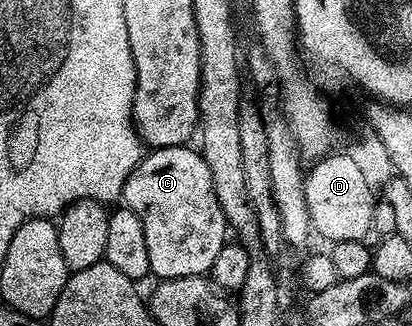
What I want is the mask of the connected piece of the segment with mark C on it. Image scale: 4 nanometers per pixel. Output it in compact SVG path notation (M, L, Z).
M193 146L155 147L143 154L142 160L132 169L128 181L124 181L121 202L130 208L136 217L140 217L140 225L144 225L144 241L148 244L149 274L155 280L181 279L193 280L194 275L205 276L216 261L216 253L228 242L228 224L220 209L220 201L216 201L216 189L212 185L212 173L204 161L201 150Z

